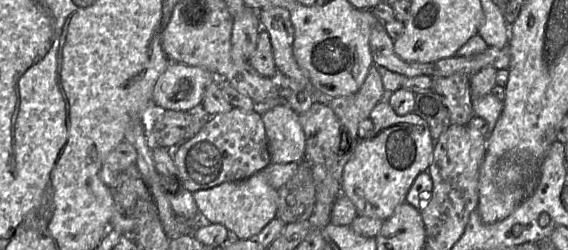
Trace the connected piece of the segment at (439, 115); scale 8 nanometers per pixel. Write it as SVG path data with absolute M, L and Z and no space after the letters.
M432 89L415 93L413 112L427 122L434 143L452 123L448 109Z

